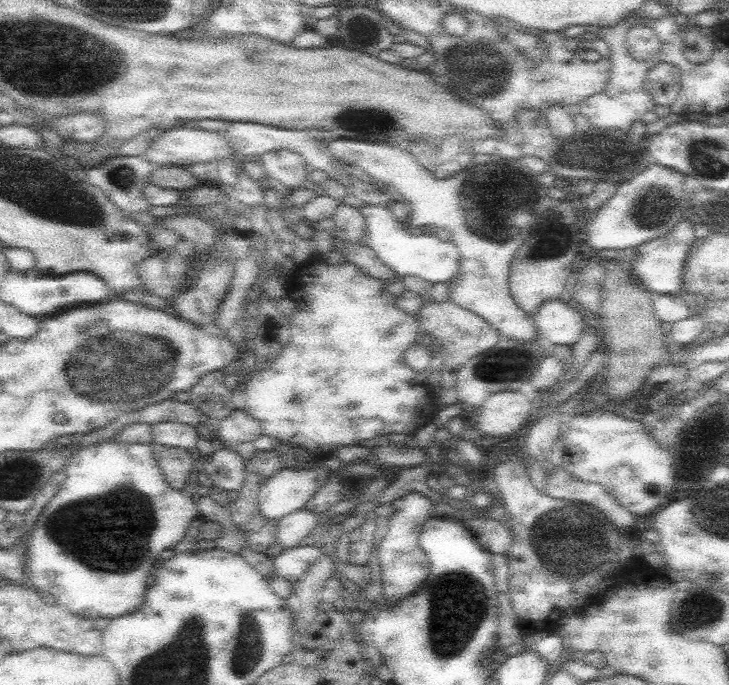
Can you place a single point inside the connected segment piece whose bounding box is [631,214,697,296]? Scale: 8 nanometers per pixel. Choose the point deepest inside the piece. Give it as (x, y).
(659, 267)

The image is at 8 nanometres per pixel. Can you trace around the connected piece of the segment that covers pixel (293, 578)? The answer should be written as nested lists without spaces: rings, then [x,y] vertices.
[[[297,546],[281,552],[273,562],[273,572],[287,580],[289,584],[295,584],[305,576],[305,572],[311,568],[315,560],[319,560],[321,548],[319,546]]]

